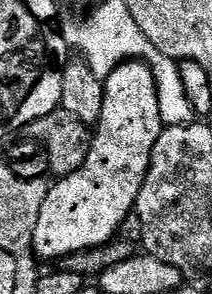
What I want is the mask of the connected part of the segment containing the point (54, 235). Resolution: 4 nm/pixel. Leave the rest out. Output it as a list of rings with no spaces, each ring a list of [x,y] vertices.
[[[123,61],[109,77],[103,78],[105,102],[102,103],[100,120],[94,126],[92,146],[86,155],[86,163],[68,177],[62,177],[51,186],[38,215],[38,227],[34,227],[31,252],[44,261],[59,262],[76,252],[98,248],[117,236],[124,220],[133,216],[136,200],[144,186],[150,167],[154,143],[162,132],[158,87],[152,68],[143,61]]]

